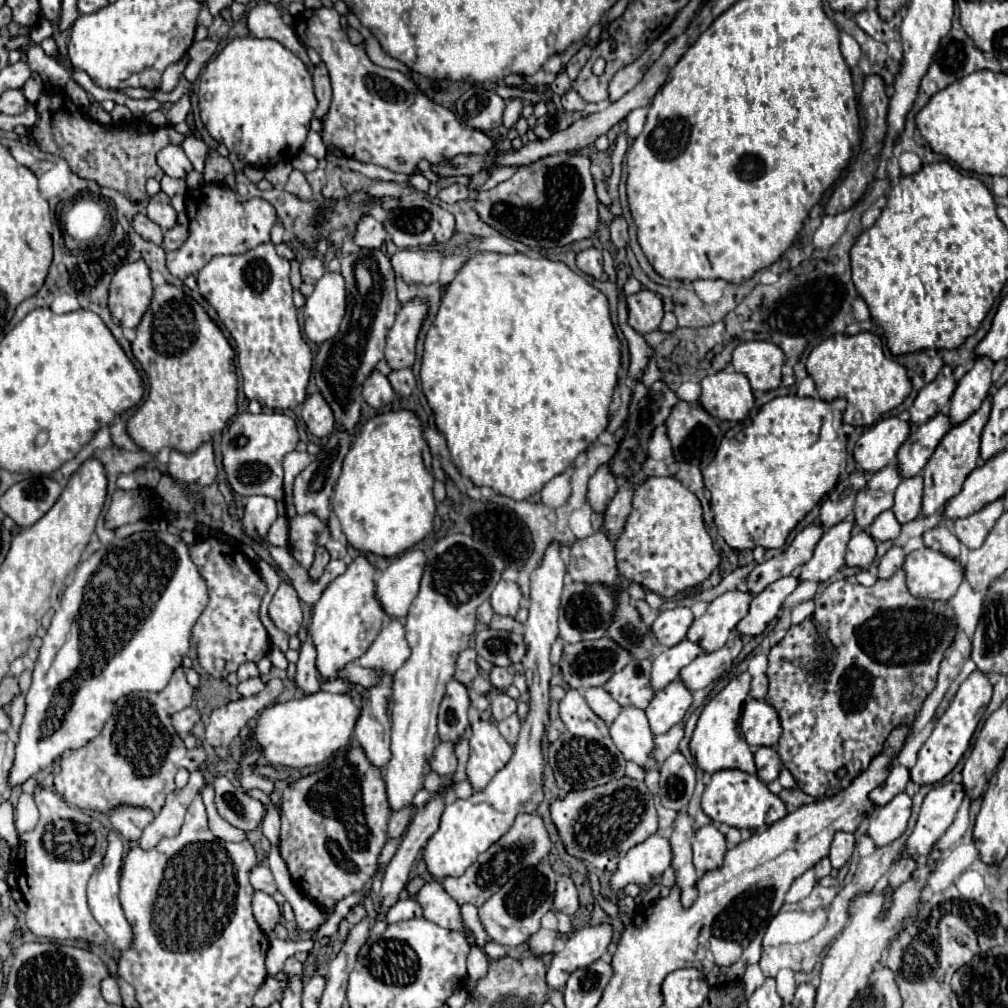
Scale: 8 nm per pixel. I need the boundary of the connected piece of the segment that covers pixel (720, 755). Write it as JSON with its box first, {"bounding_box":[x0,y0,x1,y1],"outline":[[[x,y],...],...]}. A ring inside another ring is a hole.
{"bounding_box":[689,672,755,774],"outline":[[[743,672],[735,676],[715,698],[707,702],[703,708],[693,738],[689,742],[689,750],[695,756],[697,768],[701,768],[707,774],[715,774],[719,770],[743,770],[749,774],[755,774],[755,762],[753,762],[753,752],[749,750],[745,738],[737,732],[739,726],[739,716],[745,704],[745,698],[749,696],[749,684],[751,684],[751,674]]]}

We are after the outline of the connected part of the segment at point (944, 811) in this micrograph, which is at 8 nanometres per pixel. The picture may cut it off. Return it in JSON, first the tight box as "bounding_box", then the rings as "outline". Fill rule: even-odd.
{"bounding_box":[901,784,965,858],"outline":[[[943,784],[935,786],[923,800],[917,824],[913,834],[909,836],[905,848],[901,850],[901,858],[913,858],[927,856],[933,848],[933,844],[947,832],[947,828],[953,822],[955,812],[959,810],[961,802],[965,798],[961,784]]]}

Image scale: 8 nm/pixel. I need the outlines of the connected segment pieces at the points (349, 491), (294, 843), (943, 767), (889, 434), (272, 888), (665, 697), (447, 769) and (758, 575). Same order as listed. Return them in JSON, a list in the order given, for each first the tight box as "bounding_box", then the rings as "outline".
[{"bounding_box":[331,410,435,558],"outline":[[[411,410],[385,412],[367,420],[361,426],[357,440],[353,442],[343,460],[343,472],[331,498],[333,512],[339,518],[343,534],[347,536],[347,542],[351,546],[355,546],[361,552],[391,558],[409,550],[411,546],[421,542],[425,534],[431,532],[435,518],[435,500],[433,500],[433,474],[425,468],[421,458],[421,450],[425,444],[427,442],[423,440],[421,420]]]},{"bounding_box":[281,746,389,906],"outline":[[[351,746],[337,752],[331,762],[309,776],[291,782],[281,796],[283,816],[281,816],[281,858],[293,876],[295,888],[317,906],[331,906],[353,892],[359,892],[367,882],[371,882],[381,848],[387,842],[389,806],[385,796],[385,780],[375,768],[361,746]]]},{"bounding_box":[909,670,993,786],"outline":[[[975,670],[975,672],[971,672],[967,676],[967,680],[957,690],[951,706],[941,716],[941,720],[937,722],[935,730],[927,738],[927,742],[921,746],[921,750],[917,754],[917,764],[909,770],[911,772],[911,780],[915,784],[919,784],[919,786],[923,786],[923,784],[935,784],[935,782],[943,780],[955,768],[955,764],[961,760],[961,756],[969,748],[971,736],[973,736],[979,720],[983,718],[987,706],[989,706],[991,690],[993,688],[991,688],[991,684],[989,684],[989,680],[987,680],[987,676],[983,672]]]},{"bounding_box":[853,418,909,474],"outline":[[[887,418],[867,428],[853,448],[853,458],[863,474],[879,472],[895,462],[899,446],[907,440],[909,422]]]},{"bounding_box":[251,866,277,894],"outline":[[[257,866],[253,872],[251,872],[251,884],[255,890],[263,890],[267,894],[275,894],[277,892],[277,884],[273,880],[273,874],[267,866]]]},{"bounding_box":[645,680,691,734],"outline":[[[673,680],[669,686],[657,692],[649,702],[649,706],[645,708],[651,732],[665,734],[671,726],[681,724],[689,706],[691,692],[681,684],[681,680]]]},{"bounding_box":[431,742,457,778],"outline":[[[441,742],[431,758],[431,770],[439,774],[439,778],[451,778],[455,768],[457,768],[457,756],[453,752],[453,744]]]},{"bounding_box":[747,524,823,596],"outline":[[[811,524],[795,536],[791,546],[783,554],[767,560],[763,564],[757,564],[747,576],[747,592],[755,596],[755,594],[763,592],[775,580],[791,576],[799,566],[809,562],[813,556],[813,548],[815,548],[817,540],[821,538],[821,534],[823,534],[823,528],[819,524]]]}]

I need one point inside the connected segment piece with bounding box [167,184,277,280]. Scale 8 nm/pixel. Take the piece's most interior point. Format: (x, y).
(218, 224)

